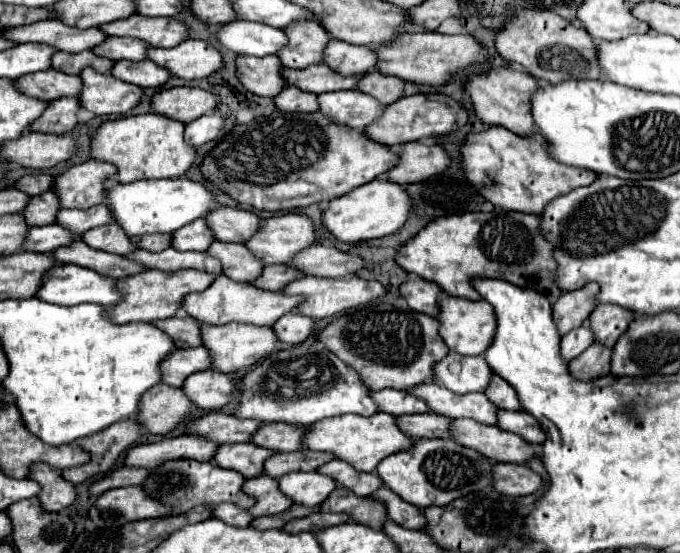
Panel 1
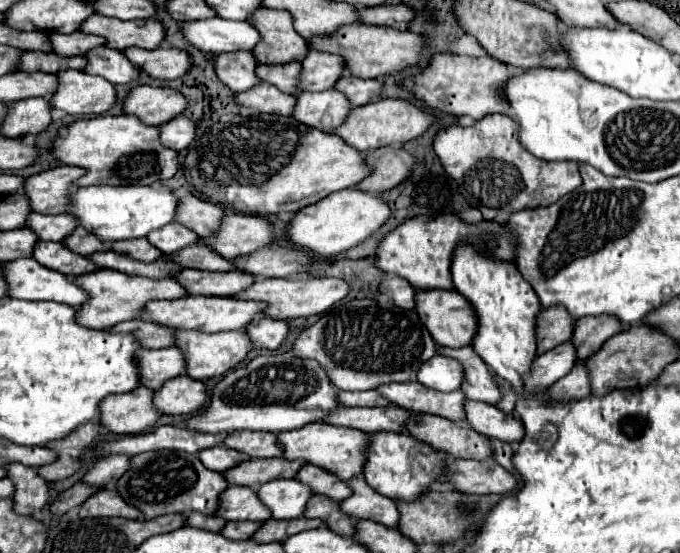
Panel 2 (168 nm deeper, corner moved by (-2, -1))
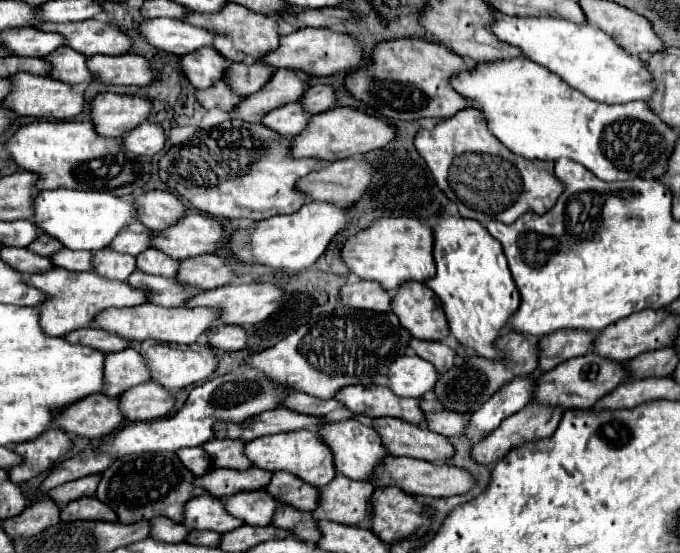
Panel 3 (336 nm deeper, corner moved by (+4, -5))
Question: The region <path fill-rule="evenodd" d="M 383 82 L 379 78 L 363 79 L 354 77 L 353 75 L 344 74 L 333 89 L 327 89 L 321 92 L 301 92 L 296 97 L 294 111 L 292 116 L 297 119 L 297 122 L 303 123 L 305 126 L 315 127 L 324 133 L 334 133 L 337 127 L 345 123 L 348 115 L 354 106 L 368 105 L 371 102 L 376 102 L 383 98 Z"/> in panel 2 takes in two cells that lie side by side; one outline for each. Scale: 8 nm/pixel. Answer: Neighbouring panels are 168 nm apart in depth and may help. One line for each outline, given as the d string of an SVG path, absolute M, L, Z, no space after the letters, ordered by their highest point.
M344 74L334 89L338 89L346 95L349 102L354 106L368 105L383 98L383 82L379 78L363 79L353 75Z
M338 89L321 92L301 92L296 97L292 116L305 126L315 127L324 133L334 133L345 123L354 105Z

